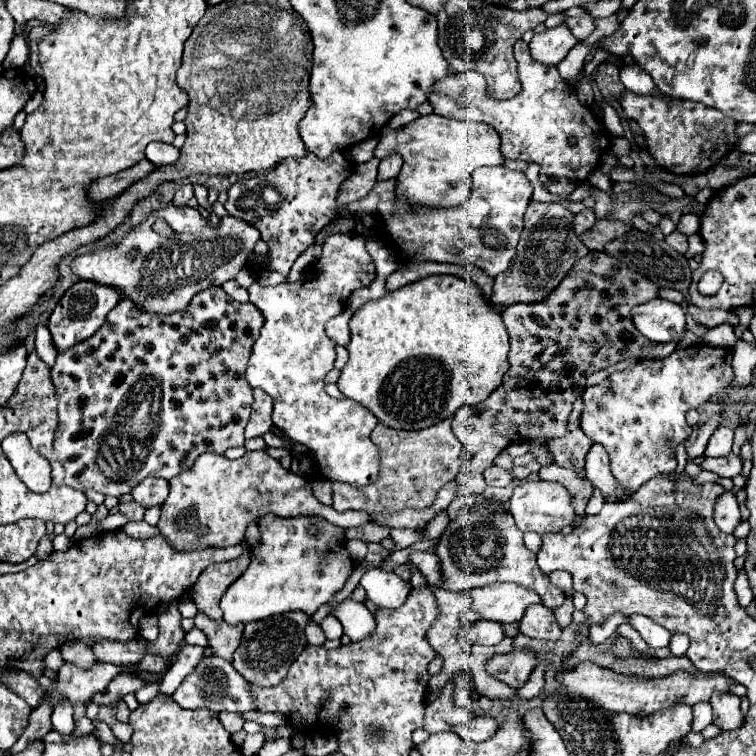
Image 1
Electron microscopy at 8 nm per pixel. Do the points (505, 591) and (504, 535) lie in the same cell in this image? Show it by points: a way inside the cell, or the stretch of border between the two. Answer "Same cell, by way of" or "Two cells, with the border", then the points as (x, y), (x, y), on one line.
Two cells, with the border (469, 592), (490, 584), (513, 582), (536, 591), (543, 600), (543, 604)

